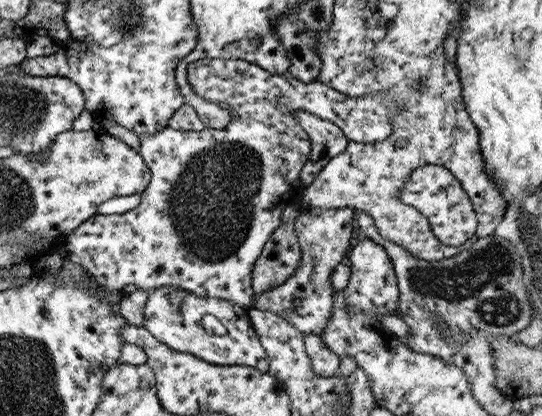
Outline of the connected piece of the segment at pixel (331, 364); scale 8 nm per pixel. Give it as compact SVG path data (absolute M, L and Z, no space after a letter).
M309 335L303 338L303 342L315 375L329 378L339 374L340 359L325 345L325 341L317 336Z

